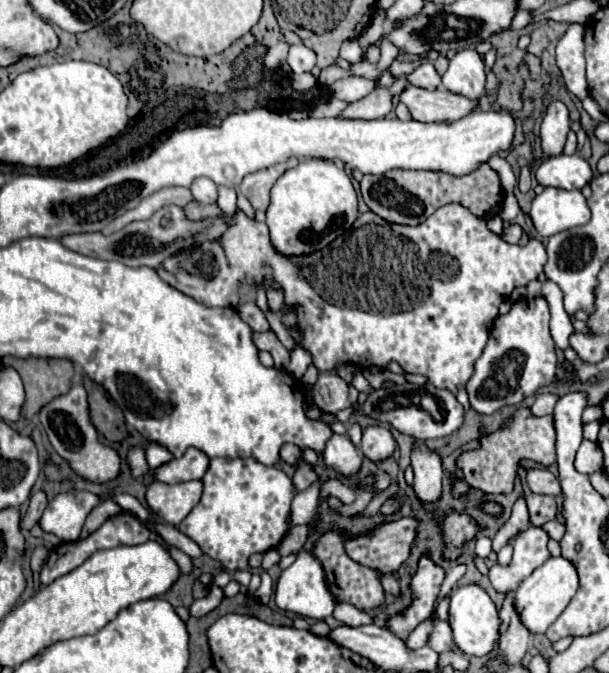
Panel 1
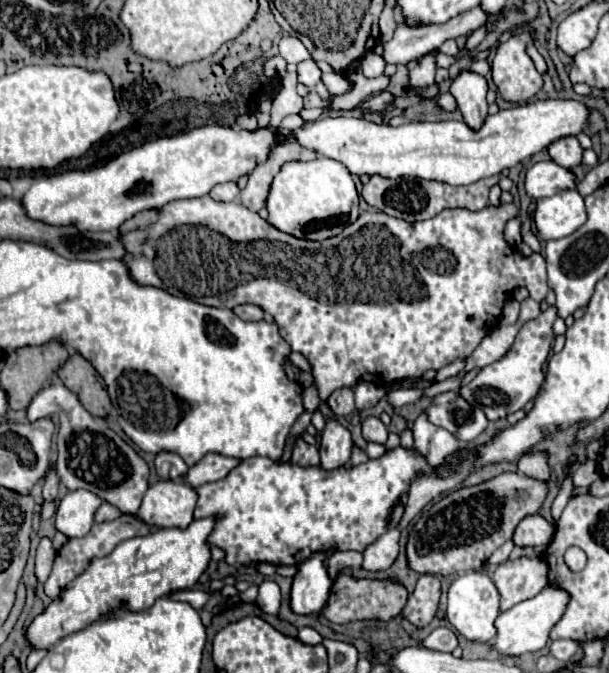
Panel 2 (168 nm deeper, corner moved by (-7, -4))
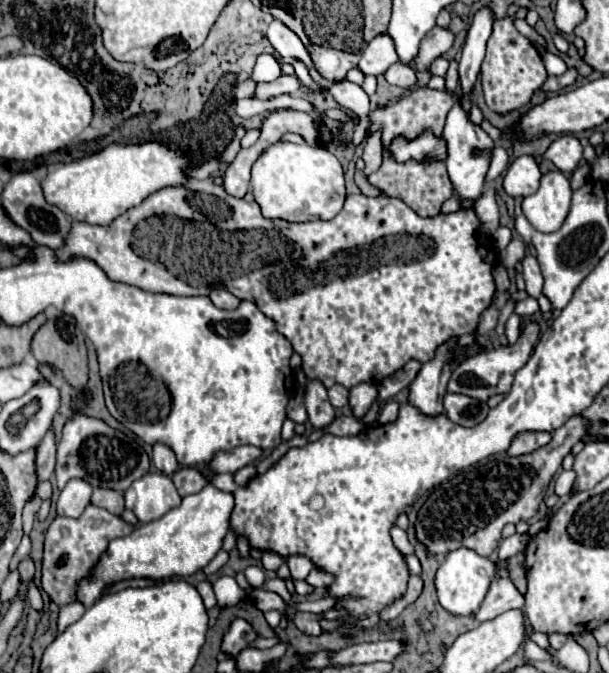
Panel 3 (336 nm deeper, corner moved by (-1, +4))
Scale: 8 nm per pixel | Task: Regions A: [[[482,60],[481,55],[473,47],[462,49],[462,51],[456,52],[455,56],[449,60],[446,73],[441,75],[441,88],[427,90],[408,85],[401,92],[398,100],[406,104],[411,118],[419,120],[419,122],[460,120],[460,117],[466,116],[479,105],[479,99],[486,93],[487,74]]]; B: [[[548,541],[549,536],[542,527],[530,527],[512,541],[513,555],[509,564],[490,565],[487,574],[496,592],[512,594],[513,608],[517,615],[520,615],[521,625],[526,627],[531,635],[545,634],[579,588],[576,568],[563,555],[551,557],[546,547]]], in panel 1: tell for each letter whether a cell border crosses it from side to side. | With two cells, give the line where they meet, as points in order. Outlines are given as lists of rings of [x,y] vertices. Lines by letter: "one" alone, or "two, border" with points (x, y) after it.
A: two, border (441, 88), (464, 95), (470, 99), (478, 99)
B: two, border (550, 557), (528, 575), (512, 593)

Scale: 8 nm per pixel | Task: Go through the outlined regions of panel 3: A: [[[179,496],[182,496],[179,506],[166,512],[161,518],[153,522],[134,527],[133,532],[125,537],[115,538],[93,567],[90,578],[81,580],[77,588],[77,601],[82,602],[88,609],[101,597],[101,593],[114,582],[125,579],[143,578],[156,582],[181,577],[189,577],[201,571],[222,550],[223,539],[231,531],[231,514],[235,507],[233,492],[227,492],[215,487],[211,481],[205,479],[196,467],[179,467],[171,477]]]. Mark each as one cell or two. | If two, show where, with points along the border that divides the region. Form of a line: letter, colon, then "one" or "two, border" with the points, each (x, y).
A: two, border (208, 481), (199, 491), (182, 496)

